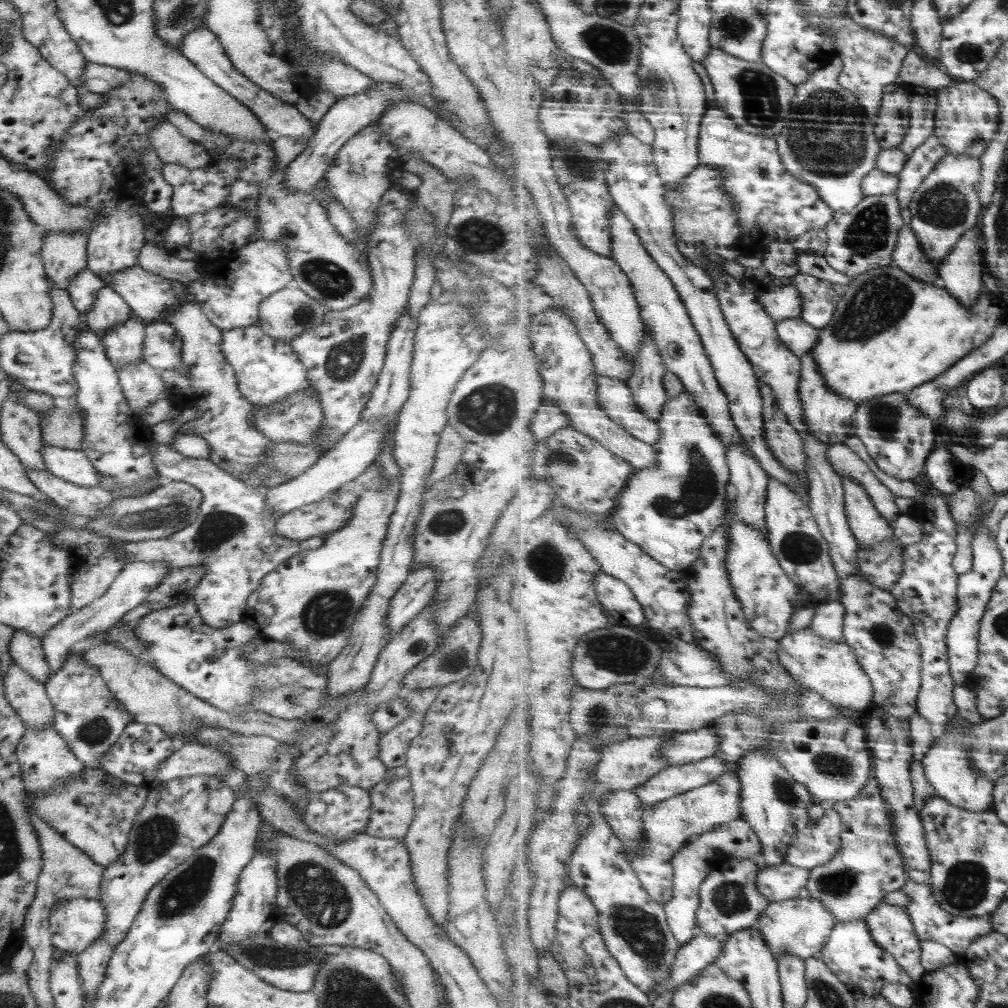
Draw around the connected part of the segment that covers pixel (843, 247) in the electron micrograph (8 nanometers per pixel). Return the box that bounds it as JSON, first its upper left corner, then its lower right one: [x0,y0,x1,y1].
[825,194,906,279]

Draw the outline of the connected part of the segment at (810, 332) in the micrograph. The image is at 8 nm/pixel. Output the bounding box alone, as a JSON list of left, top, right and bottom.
[777,316,822,357]

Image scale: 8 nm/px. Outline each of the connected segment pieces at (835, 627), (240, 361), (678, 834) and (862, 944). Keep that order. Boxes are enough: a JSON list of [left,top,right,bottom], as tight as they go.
[[809,600,846,642],[220,324,313,408],[626,771,744,905],[821,918,918,1001]]

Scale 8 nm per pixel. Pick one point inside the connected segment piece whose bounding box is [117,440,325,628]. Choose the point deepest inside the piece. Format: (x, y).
(234, 537)

